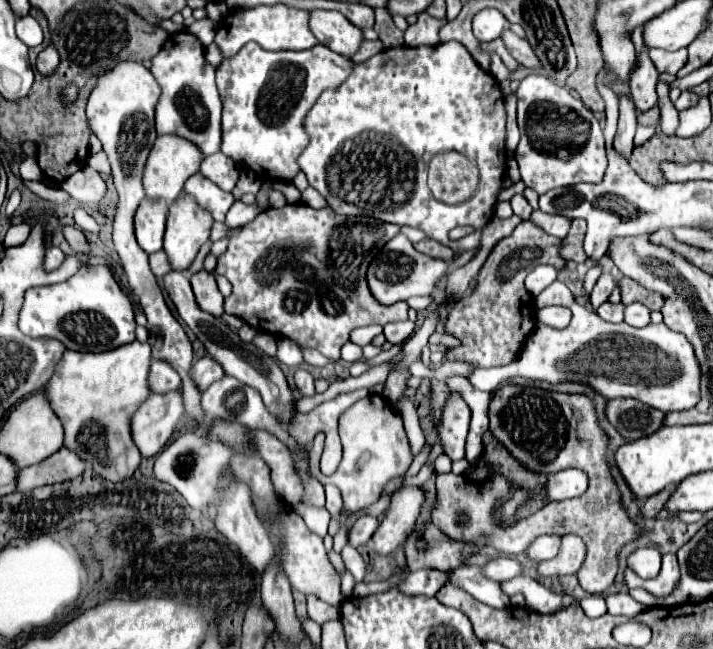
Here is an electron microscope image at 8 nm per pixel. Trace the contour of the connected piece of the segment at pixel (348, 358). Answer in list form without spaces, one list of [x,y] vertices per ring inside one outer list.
[[[347,342],[343,348],[341,348],[341,358],[345,360],[345,362],[357,362],[357,360],[361,360],[361,346],[357,346],[357,344],[353,344],[353,342]]]

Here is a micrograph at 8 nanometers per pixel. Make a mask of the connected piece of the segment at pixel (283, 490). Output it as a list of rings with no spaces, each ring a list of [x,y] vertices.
[[[255,432],[255,446],[257,446],[257,454],[271,468],[271,480],[279,500],[287,506],[299,502],[303,486],[295,474],[289,448],[269,432]]]

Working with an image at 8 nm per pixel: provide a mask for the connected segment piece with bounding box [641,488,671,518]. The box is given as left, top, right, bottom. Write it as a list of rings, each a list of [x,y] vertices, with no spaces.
[[[665,488],[665,490],[661,490],[661,492],[653,494],[653,496],[649,496],[649,498],[645,500],[643,508],[641,508],[643,516],[653,518],[657,512],[661,512],[661,510],[665,508],[665,502],[669,500],[669,496],[671,496],[671,488]]]

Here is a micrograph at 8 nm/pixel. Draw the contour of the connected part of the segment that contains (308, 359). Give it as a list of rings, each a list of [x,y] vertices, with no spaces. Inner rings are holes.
[[[301,348],[301,352],[303,352],[303,360],[305,360],[305,364],[311,366],[311,368],[321,368],[321,366],[327,366],[327,364],[329,364],[329,360],[325,360],[317,350]]]

